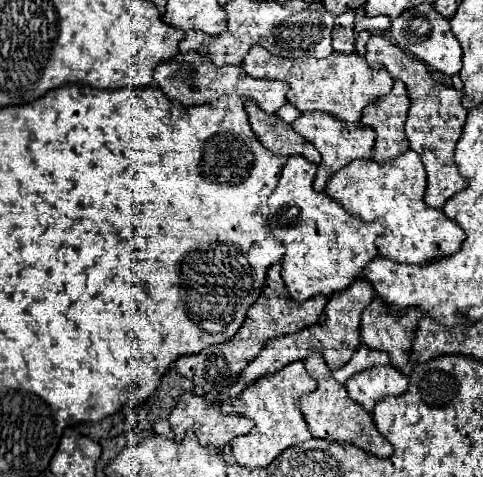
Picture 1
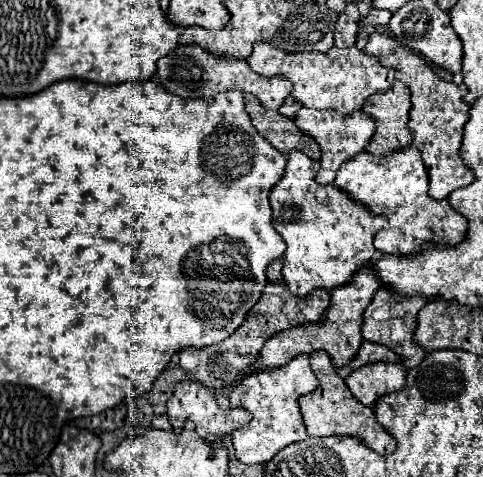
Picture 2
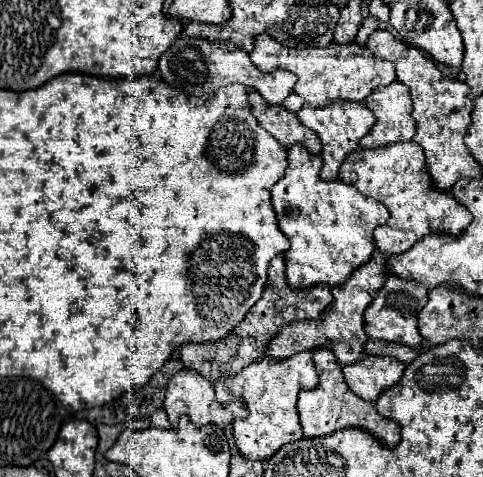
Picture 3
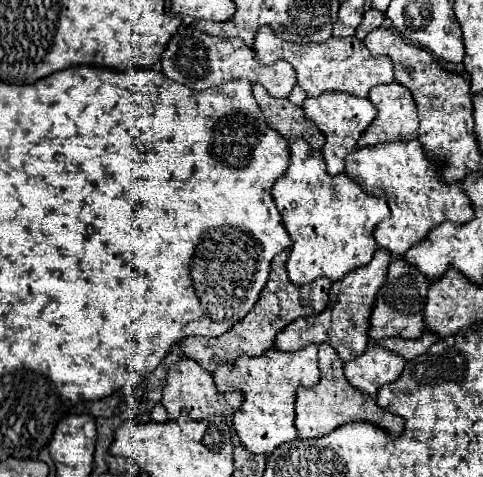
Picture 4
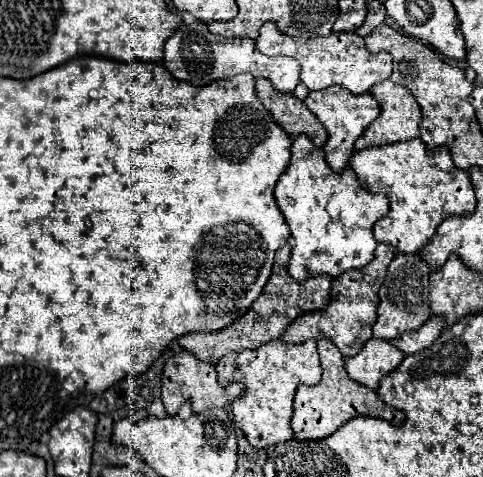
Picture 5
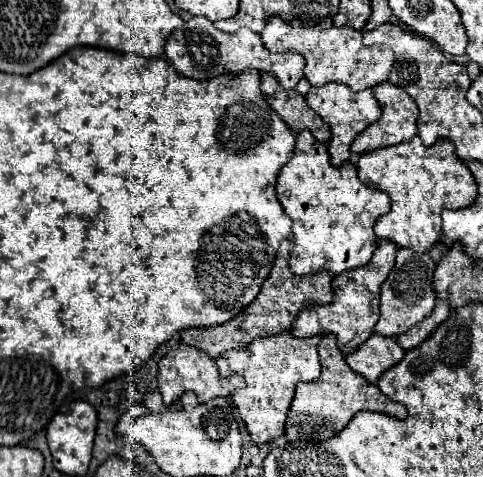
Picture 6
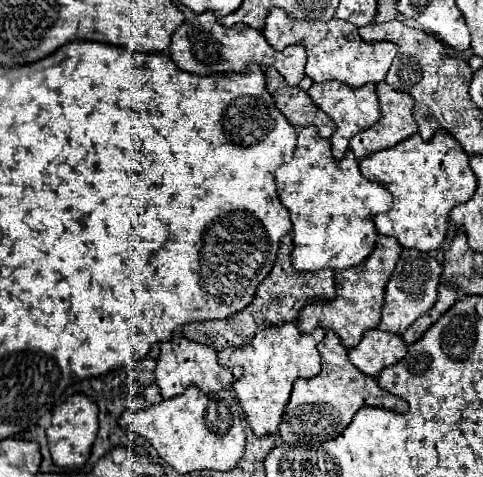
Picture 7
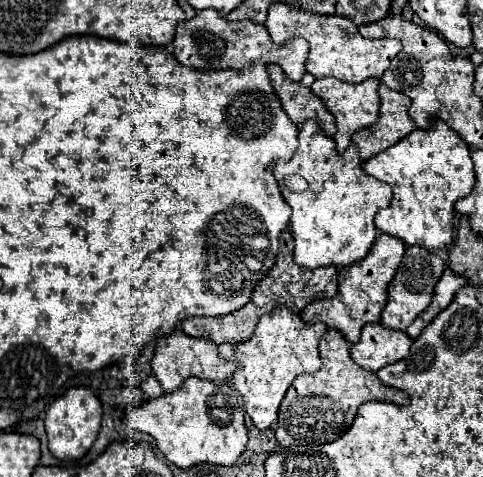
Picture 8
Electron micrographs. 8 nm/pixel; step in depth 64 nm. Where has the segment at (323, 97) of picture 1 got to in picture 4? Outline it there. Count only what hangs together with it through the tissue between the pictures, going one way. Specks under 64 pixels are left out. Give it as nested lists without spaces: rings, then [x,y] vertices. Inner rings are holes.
[[[268,26],[260,28],[254,38],[254,56],[260,60],[260,64],[268,66],[274,64],[276,60],[288,62],[296,74],[298,74],[298,86],[306,92],[308,98],[316,98],[326,90],[334,92],[346,92],[358,98],[366,98],[370,88],[378,84],[388,84],[394,80],[394,70],[392,70],[392,60],[388,56],[372,56],[368,48],[356,38],[330,38],[328,42],[322,44],[294,44],[278,38]]]

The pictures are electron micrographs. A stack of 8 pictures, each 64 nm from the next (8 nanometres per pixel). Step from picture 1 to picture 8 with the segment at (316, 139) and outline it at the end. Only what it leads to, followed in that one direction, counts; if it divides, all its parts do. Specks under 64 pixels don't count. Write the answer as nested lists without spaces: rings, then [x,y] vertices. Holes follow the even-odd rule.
[[[320,78],[320,80],[314,80],[314,84],[310,86],[312,94],[316,94],[324,102],[324,106],[330,110],[330,114],[336,118],[338,130],[334,134],[334,142],[338,152],[344,152],[350,146],[350,138],[356,130],[372,126],[378,120],[378,108],[380,108],[378,84],[380,82],[374,78],[364,80],[362,84],[348,84],[336,78]]]

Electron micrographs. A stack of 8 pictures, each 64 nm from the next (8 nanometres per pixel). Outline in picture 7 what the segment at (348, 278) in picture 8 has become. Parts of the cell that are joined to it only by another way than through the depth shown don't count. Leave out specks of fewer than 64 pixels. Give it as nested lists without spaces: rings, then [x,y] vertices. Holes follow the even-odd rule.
[[[378,236],[376,248],[368,256],[368,260],[364,260],[362,264],[358,264],[354,268],[340,270],[334,276],[334,282],[338,288],[338,294],[334,300],[318,302],[318,304],[310,304],[310,306],[302,308],[302,312],[296,320],[298,328],[304,334],[310,334],[316,326],[332,328],[338,334],[338,338],[346,350],[354,348],[362,340],[364,332],[376,328],[380,322],[380,312],[382,312],[382,304],[384,304],[384,288],[394,272],[400,252],[402,252],[402,246],[398,244],[398,240],[392,240],[388,236]]]

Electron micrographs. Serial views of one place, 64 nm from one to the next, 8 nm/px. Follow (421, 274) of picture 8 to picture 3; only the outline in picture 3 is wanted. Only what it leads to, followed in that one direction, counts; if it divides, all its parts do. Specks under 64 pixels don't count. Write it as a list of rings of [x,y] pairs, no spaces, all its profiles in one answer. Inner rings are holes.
[[[386,276],[384,286],[378,290],[378,296],[364,312],[364,332],[368,338],[378,338],[410,348],[422,348],[424,338],[418,334],[418,312],[428,302],[428,290],[416,282],[406,282],[396,276]]]

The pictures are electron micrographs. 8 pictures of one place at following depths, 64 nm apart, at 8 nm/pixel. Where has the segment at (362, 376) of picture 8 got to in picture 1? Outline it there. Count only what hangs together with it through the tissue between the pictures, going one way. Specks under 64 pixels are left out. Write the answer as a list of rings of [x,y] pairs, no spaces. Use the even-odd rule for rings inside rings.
[[[314,352],[308,358],[304,358],[304,368],[318,382],[318,388],[314,392],[302,396],[302,400],[300,400],[300,410],[304,414],[304,420],[306,420],[312,436],[336,440],[336,442],[350,442],[378,458],[390,458],[394,452],[392,444],[384,436],[378,434],[372,414],[368,414],[364,408],[360,408],[360,404],[354,404],[348,398],[346,388],[342,384],[338,384],[336,380],[332,380],[332,372],[328,370],[324,358],[320,358],[320,352]]]

